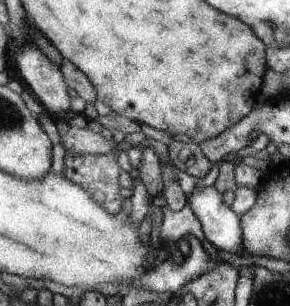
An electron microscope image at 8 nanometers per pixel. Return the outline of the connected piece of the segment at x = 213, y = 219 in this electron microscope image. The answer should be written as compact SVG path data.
M196 186L186 199L188 207L203 227L205 243L211 249L222 249L238 255L233 249L236 245L243 245L241 217L224 203L222 193L214 186Z

